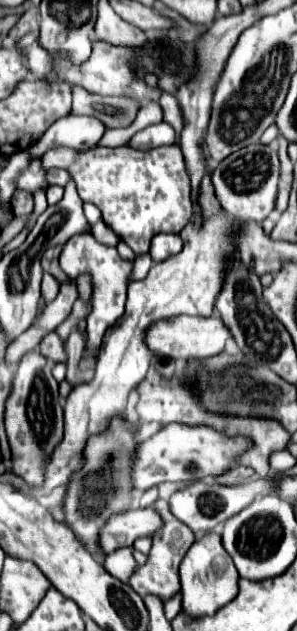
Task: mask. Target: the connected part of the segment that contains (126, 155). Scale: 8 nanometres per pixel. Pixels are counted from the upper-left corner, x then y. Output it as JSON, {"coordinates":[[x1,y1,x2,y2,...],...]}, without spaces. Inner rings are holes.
{"coordinates":[[56,146,42,156,44,168,64,168,70,172,76,190,84,202,100,208,102,220,142,256,150,250,150,240,158,232,180,232,192,214,190,182,184,170,184,158,178,146,160,146,140,152,130,146,94,148,80,152,68,146]]}

